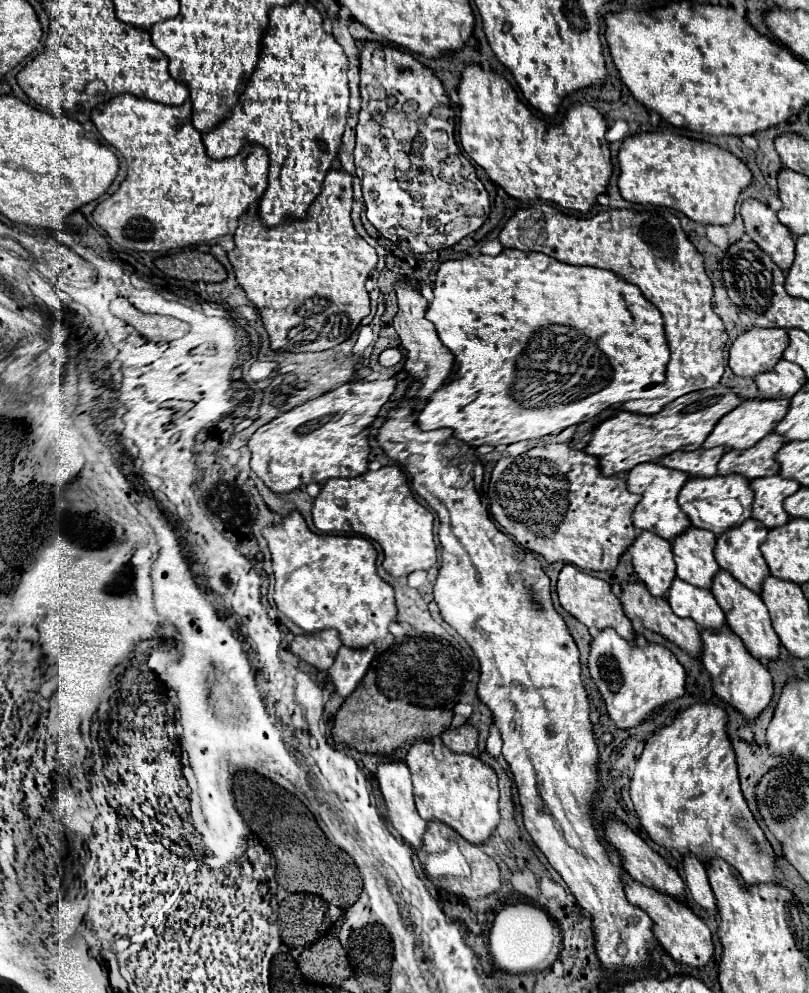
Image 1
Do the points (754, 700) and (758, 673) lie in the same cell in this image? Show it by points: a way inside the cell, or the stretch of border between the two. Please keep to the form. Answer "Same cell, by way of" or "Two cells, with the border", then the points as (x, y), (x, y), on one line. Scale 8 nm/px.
Same cell, by way of (759, 687)

